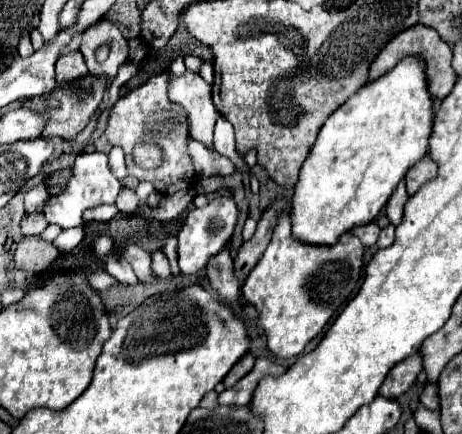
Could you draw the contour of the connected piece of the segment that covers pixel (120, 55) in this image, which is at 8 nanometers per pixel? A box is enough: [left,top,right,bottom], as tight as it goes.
[82,19,126,77]

